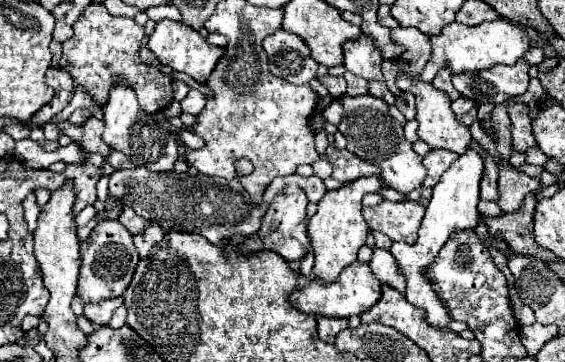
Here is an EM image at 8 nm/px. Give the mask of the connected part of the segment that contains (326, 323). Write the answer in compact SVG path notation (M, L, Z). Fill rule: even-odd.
M317 317L317 335L323 343L333 345L335 335L347 329L347 319L333 319L333 317Z

